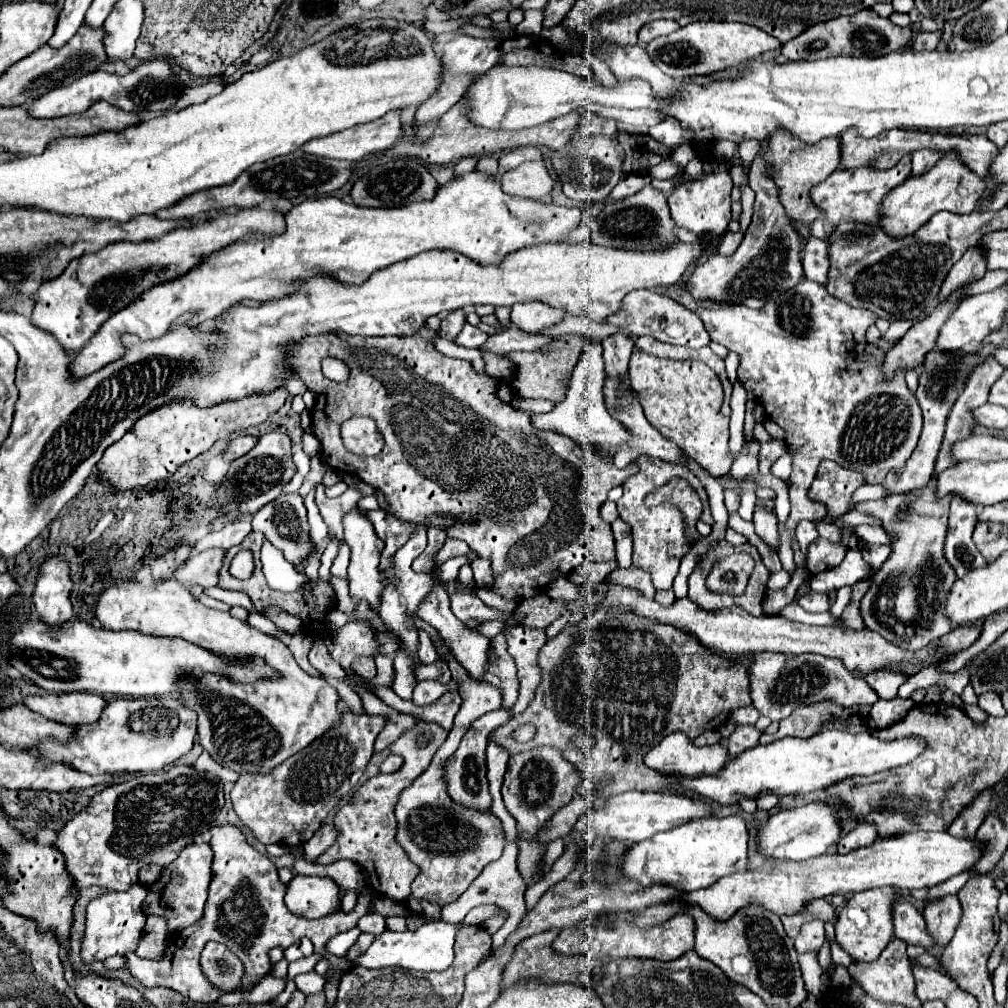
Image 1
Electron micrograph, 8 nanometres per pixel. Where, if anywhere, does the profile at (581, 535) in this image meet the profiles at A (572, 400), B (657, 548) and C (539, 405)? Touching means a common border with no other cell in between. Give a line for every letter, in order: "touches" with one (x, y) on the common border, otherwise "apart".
A: touches (553, 432)
B: touches (632, 474)
C: touches (518, 409)

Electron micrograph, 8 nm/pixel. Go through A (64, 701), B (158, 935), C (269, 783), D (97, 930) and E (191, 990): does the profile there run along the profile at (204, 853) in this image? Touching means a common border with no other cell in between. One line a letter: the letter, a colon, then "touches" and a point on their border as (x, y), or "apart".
A: apart
B: touches (163, 918)
C: apart
D: touches (142, 903)
E: touches (208, 888)

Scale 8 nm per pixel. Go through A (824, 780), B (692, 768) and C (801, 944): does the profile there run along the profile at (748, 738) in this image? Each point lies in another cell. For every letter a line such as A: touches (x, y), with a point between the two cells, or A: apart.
A: touches (744, 750)
B: touches (728, 751)
C: apart

